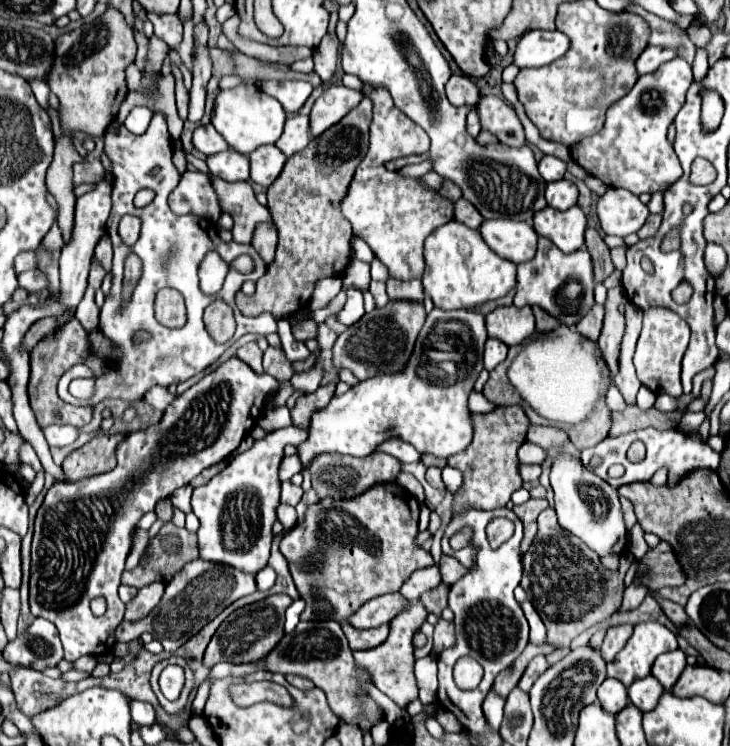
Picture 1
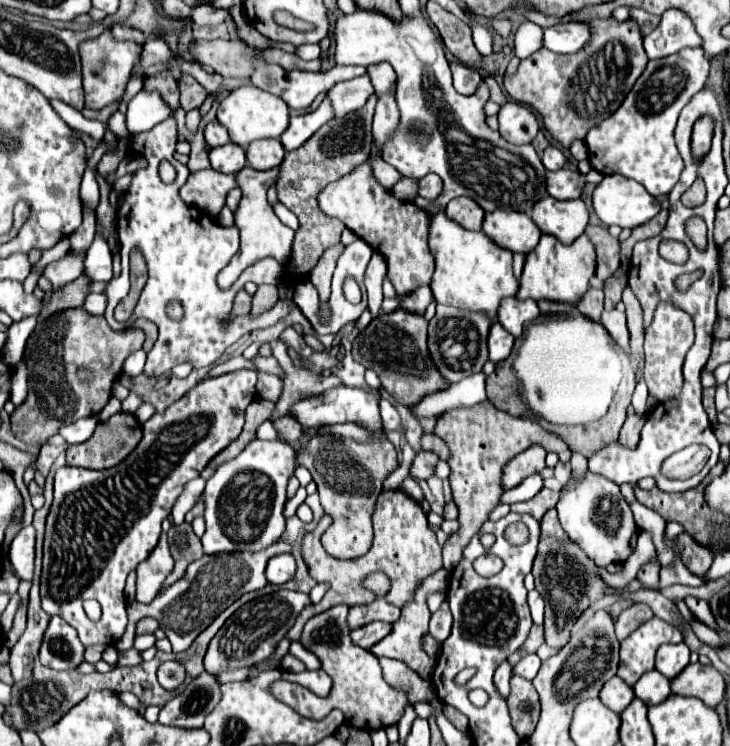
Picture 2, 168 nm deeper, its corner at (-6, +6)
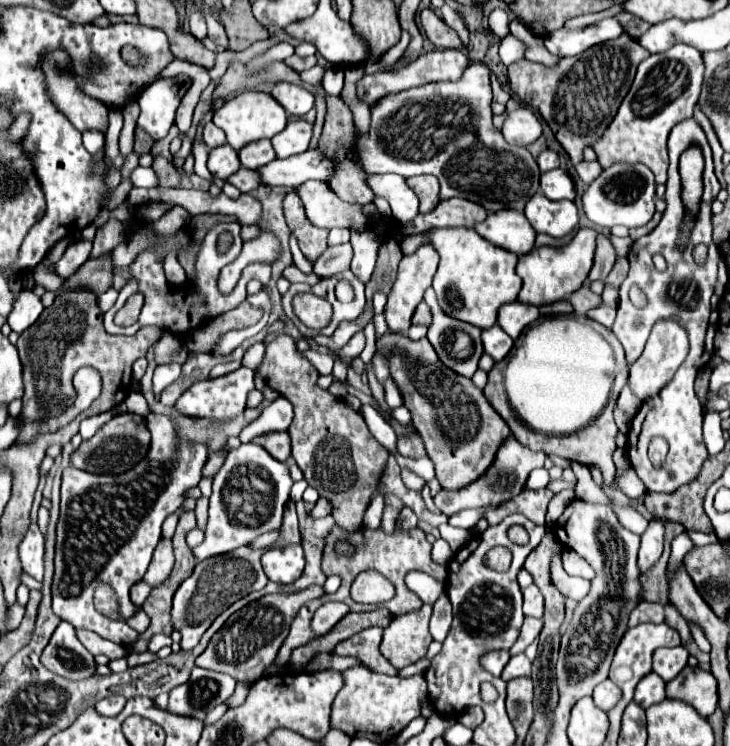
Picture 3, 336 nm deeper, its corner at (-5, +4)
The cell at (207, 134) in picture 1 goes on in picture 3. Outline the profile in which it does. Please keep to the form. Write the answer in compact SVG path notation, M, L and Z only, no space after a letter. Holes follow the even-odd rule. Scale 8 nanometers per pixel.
M207 121L207 123L205 123L205 129L203 129L203 141L205 141L207 147L211 147L211 149L227 143L225 133L223 133L213 121Z

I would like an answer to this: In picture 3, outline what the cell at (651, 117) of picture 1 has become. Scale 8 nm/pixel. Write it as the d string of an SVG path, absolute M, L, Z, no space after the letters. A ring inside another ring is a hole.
M677 43L665 53L649 55L641 61L631 91L623 99L615 119L605 129L601 141L595 141L591 147L597 153L597 161L603 169L613 163L643 163L653 175L655 183L663 185L667 181L669 155L667 155L667 137L671 129L683 119L693 117L693 109L699 101L703 85L705 63L697 49Z

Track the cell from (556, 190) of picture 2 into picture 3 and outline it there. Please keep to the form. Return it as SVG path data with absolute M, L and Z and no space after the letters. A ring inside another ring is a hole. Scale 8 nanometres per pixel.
M553 169L541 175L541 191L545 193L547 199L551 201L561 201L561 199L575 199L575 185L571 177L563 169Z

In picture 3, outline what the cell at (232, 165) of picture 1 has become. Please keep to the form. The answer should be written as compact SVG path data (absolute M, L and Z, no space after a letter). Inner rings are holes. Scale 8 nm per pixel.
M221 145L217 149L211 149L207 167L209 167L213 177L227 179L229 175L233 175L233 173L237 173L241 169L241 163L239 163L239 155L237 155L237 151L233 147Z

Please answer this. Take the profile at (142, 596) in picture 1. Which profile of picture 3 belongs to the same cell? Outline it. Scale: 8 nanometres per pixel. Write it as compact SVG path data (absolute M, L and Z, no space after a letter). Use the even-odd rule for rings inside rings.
M161 539L155 553L153 553L153 559L151 559L151 565L143 577L145 583L149 583L151 587L157 587L161 585L173 571L173 565L175 565L175 557L173 557L173 547L171 547L171 539Z

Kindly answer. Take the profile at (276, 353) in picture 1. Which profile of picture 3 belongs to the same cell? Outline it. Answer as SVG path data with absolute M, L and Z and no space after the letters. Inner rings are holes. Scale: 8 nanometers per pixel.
M255 343L253 347L247 349L247 353L243 357L243 365L255 371L255 379L257 379L257 371L259 371L259 365L263 361L263 355L265 355L265 345L263 343Z

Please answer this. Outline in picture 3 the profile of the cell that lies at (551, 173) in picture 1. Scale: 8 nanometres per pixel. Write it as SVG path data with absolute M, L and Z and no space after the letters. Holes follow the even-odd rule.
M545 149L545 151L539 155L537 163L539 163L539 169L545 173L545 171L551 171L551 169L557 169L557 167L559 167L559 157L557 157L555 151Z

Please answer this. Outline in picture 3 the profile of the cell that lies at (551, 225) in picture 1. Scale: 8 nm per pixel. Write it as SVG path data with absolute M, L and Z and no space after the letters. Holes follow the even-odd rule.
M543 193L529 199L525 217L537 233L551 237L565 237L579 225L579 211L573 201L549 201Z

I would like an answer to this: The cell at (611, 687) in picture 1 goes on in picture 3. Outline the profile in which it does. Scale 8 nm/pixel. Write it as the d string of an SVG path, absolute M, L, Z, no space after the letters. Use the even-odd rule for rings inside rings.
M609 679L599 683L595 687L595 691L593 691L593 699L595 699L597 707L601 707L603 711L611 711L621 701L621 695L623 695L621 689L613 681L609 681Z

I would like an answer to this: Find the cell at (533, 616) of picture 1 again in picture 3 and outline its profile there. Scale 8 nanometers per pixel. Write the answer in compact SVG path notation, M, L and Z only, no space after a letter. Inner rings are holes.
M535 585L523 589L523 613L529 617L543 617L543 595Z

